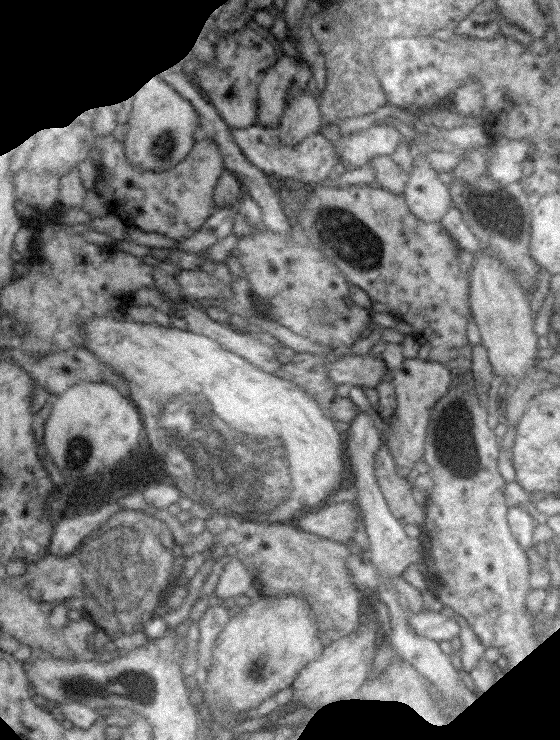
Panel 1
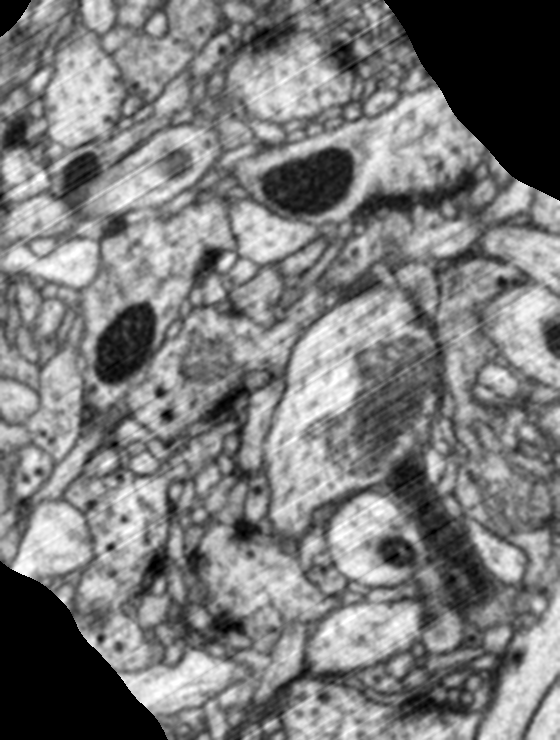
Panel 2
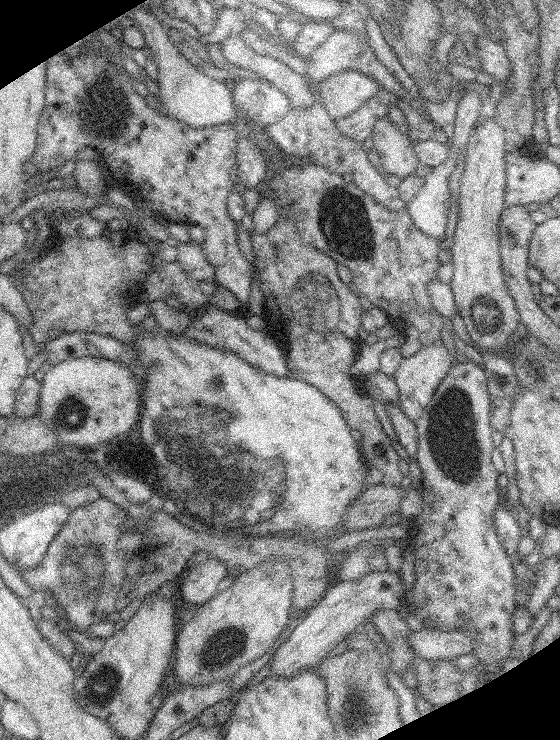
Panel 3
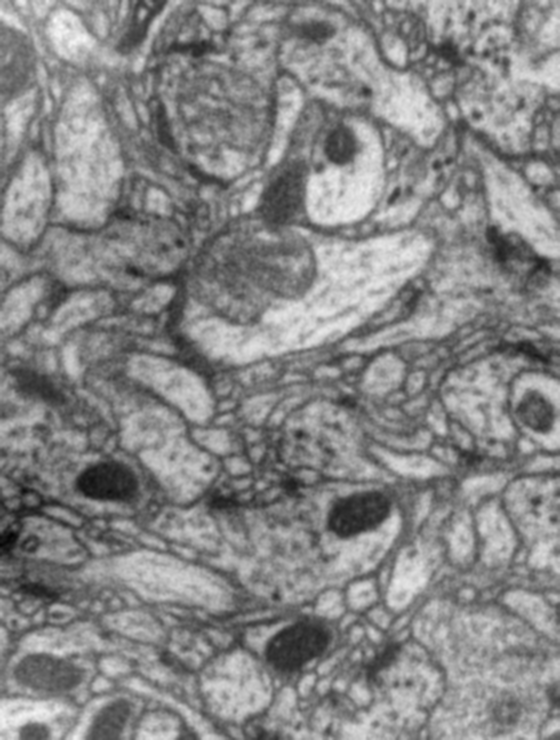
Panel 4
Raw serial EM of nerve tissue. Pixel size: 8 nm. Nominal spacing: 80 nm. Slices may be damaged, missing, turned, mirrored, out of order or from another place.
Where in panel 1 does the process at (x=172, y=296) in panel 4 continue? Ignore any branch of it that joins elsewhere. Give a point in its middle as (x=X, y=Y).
(x=338, y=521)

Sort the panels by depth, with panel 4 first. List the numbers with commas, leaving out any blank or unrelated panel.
4, 1, 2, 3

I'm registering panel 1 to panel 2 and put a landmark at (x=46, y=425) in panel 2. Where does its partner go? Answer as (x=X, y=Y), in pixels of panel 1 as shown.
(x=274, y=136)

